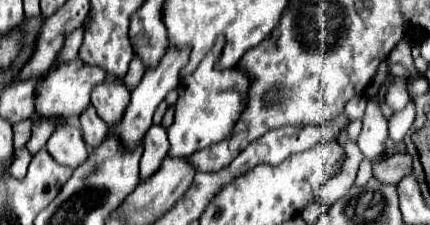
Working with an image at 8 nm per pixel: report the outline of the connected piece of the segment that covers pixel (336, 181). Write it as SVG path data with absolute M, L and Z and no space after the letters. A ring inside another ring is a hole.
M343 132L337 142L341 142L345 146L345 152L347 152L347 160L341 168L341 172L337 176L333 176L331 180L325 182L325 186L321 188L321 194L319 194L319 200L325 202L325 204L333 204L337 198L341 198L355 182L355 176L357 176L357 168L359 168L359 162L363 160L363 154L361 150L357 148L357 144L351 144L347 140L347 134Z

